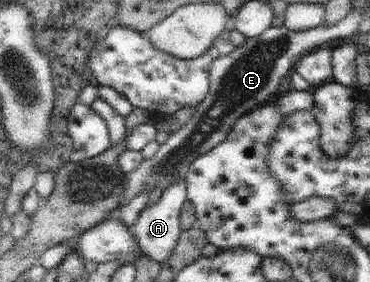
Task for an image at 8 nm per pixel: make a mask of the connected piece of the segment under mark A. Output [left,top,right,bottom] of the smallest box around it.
[132,179,187,262]

